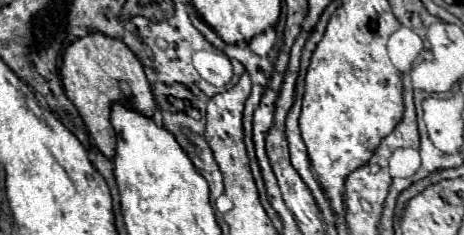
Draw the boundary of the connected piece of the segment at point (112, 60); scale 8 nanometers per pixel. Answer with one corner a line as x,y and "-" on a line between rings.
93,32
73,42
65,50
61,76
67,98
75,104
77,112
81,114
83,124
91,134
97,150
109,160
115,156
115,130
109,122
111,106
123,104
125,108
137,110
149,118
155,112
153,92
137,56
121,40
107,38
101,32

